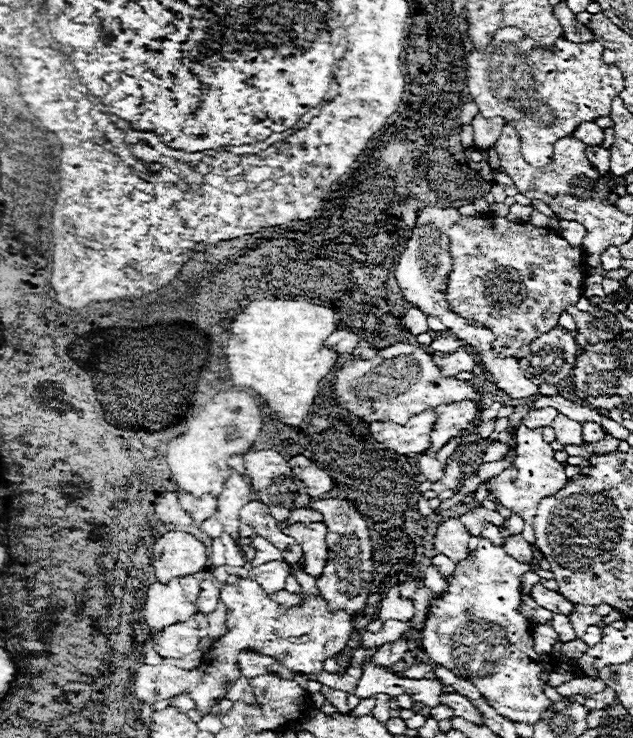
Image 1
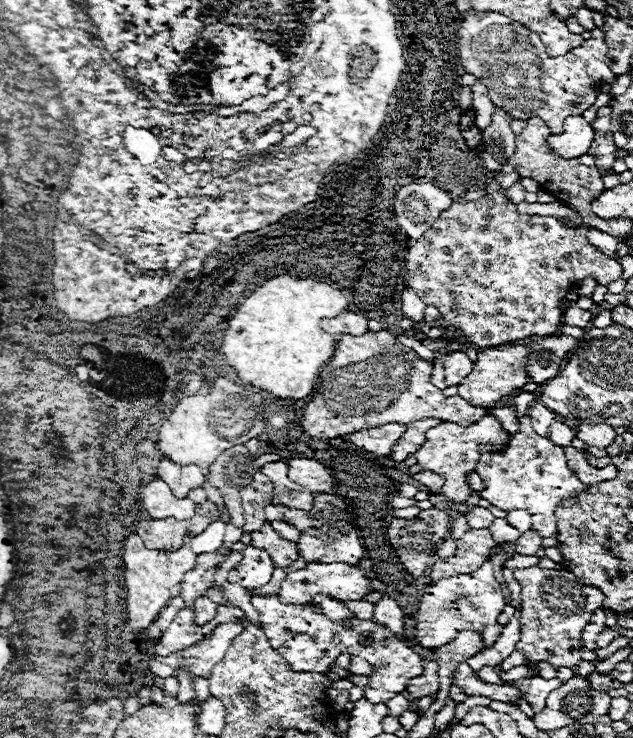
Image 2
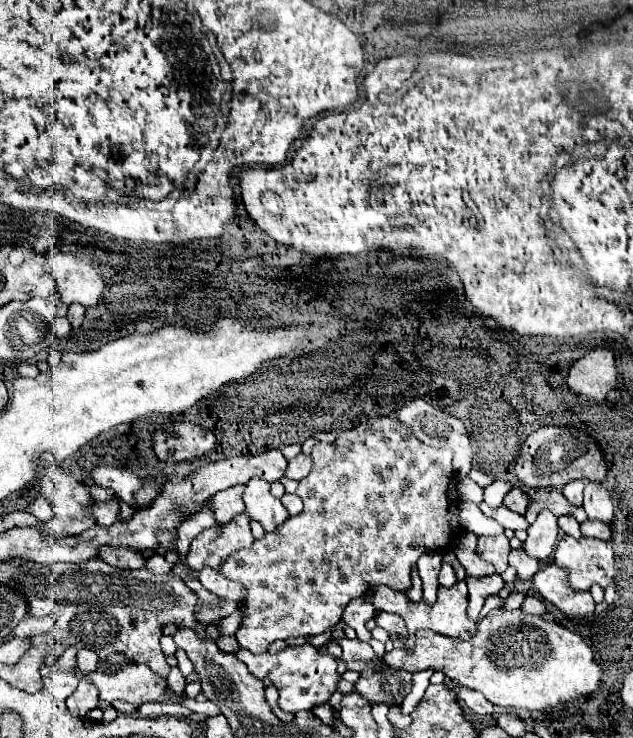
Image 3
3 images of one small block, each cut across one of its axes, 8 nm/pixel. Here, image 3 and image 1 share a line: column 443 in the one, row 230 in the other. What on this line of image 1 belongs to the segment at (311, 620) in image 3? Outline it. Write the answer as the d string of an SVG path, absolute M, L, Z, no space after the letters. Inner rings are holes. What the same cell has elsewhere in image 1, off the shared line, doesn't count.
M486 214L476 218L462 216L450 226L448 236L450 256L454 258L444 292L448 308L488 328L496 336L492 342L496 354L524 358L528 344L552 330L560 312L574 306L582 296L582 248L570 246L550 228L536 228L530 222L516 224Z

